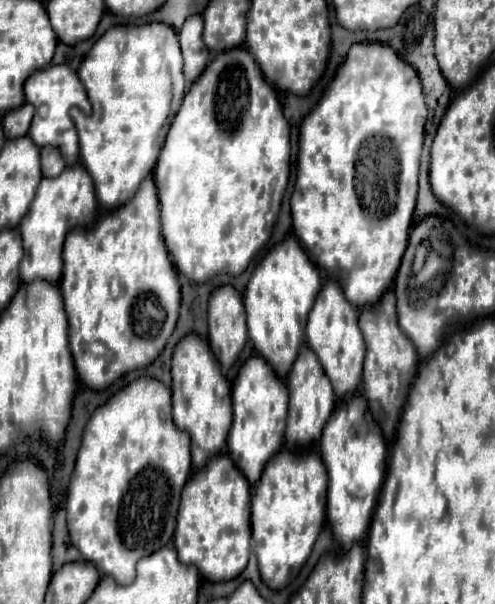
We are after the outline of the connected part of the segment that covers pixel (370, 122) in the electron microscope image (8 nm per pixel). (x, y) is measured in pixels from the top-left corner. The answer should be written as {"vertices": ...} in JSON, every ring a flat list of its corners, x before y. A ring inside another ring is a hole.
{"vertices":[[381,42,353,44,321,100,301,122,297,180,291,196,293,232,311,260,341,284,347,300,357,308,377,304,391,286,405,252,415,212,425,122,427,104,415,68]]}

